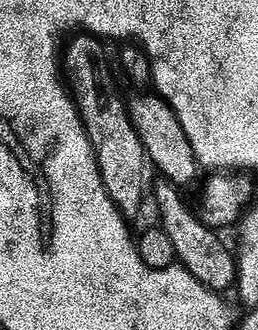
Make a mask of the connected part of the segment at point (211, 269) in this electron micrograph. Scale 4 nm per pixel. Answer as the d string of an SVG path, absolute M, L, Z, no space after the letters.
M159 181L159 184L156 185L155 207L159 210L158 226L162 227L165 234L169 237L178 266L184 267L197 282L208 287L210 291L227 293L230 287L232 290L236 286L239 278L239 264L236 252L232 248L230 251L223 244L222 237L219 236L222 234L200 221L196 212L194 215L179 200L179 195L181 195L180 188L173 183Z

